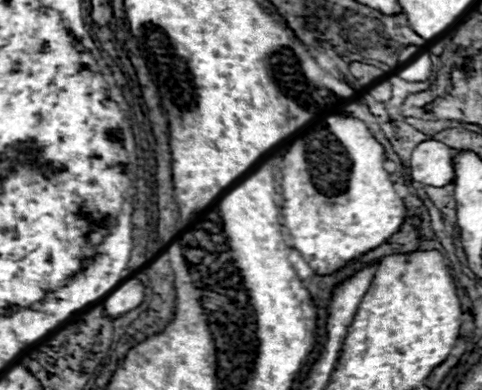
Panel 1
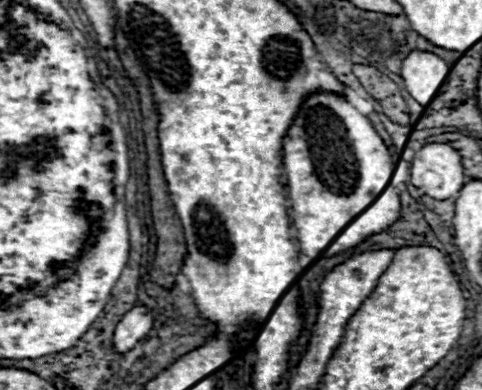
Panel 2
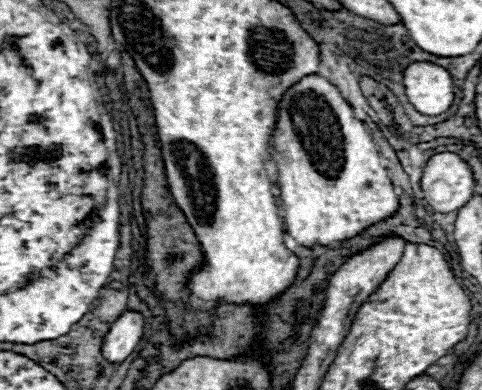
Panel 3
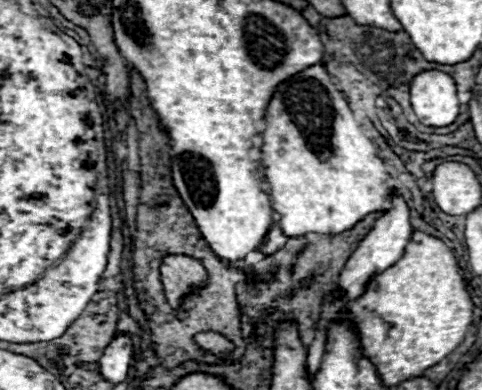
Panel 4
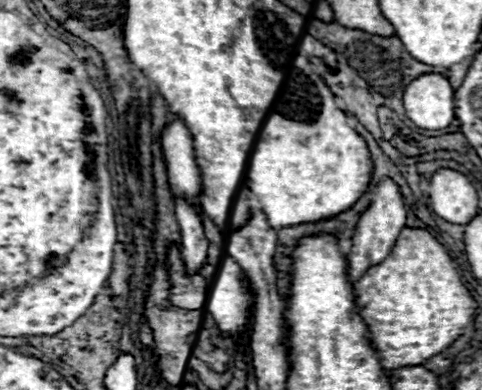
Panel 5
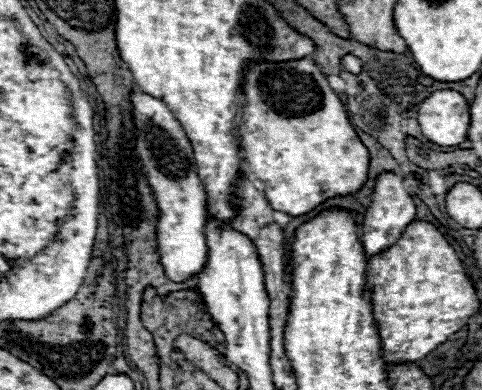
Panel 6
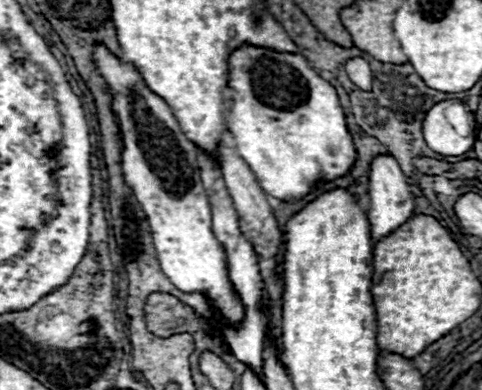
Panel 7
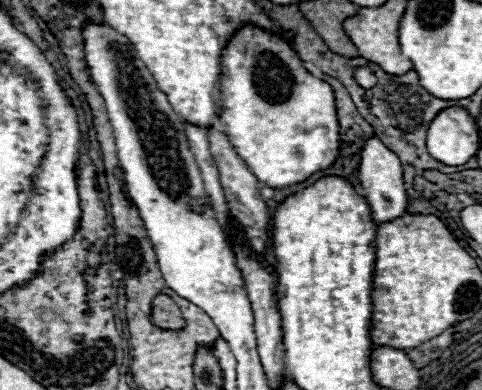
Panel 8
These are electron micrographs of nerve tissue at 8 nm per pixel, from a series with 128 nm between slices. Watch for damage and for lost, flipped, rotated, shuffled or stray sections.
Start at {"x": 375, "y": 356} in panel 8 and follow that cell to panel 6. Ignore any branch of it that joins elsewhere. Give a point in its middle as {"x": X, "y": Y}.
{"x": 411, "y": 387}

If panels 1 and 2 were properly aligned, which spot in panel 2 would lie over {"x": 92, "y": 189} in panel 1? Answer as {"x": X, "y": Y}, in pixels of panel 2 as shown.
{"x": 88, "y": 186}

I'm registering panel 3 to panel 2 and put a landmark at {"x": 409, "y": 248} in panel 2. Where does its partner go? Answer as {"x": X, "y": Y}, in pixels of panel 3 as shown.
{"x": 410, "y": 254}

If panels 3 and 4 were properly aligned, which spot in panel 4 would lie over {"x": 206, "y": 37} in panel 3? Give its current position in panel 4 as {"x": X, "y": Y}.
{"x": 205, "y": 36}

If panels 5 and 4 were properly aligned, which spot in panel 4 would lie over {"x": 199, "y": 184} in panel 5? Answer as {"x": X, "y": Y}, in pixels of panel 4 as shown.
{"x": 186, "y": 175}

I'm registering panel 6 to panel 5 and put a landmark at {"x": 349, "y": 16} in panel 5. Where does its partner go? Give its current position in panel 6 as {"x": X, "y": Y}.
{"x": 363, "y": 22}

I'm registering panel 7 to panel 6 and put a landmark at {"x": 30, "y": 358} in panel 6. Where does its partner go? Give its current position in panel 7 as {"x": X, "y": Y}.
{"x": 30, "y": 362}

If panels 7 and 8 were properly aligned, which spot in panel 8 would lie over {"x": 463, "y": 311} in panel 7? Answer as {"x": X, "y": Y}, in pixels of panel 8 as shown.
{"x": 464, "y": 310}

